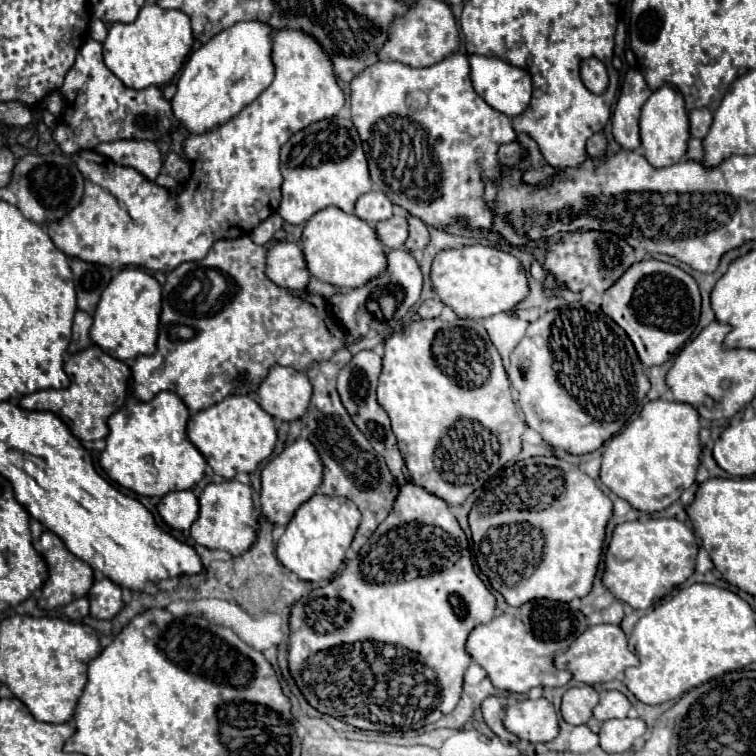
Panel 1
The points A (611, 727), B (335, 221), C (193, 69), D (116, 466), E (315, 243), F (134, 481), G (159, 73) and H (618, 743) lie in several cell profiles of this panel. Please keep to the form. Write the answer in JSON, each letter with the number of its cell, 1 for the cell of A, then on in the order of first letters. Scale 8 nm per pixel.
{"A":1,"B":2,"C":3,"D":4,"E":2,"F":4,"G":5,"H":1}

